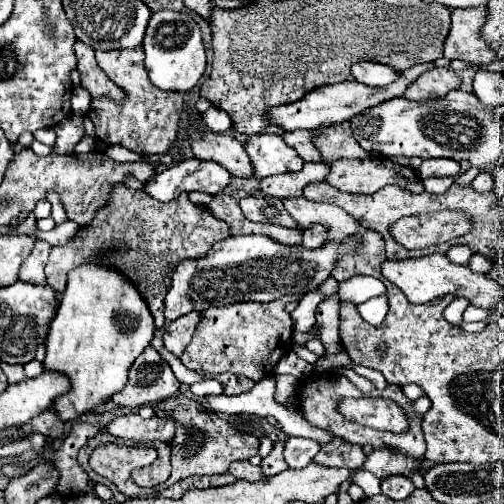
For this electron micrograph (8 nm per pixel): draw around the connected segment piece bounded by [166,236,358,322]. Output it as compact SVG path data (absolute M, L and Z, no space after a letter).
M228 236L222 242L216 242L206 258L198 258L194 262L180 262L180 266L172 274L172 288L166 294L166 320L176 320L192 310L206 310L206 306L226 306L234 302L270 302L274 298L282 298L286 294L306 294L316 290L332 270L334 260L338 260L350 246L356 246L358 238L348 238L342 246L326 244L318 250L306 250L304 246L282 246L266 236Z

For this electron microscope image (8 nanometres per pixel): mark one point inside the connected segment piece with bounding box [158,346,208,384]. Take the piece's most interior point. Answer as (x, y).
(184, 374)

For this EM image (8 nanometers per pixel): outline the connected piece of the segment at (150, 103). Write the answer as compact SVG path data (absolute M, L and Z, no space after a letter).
M142 46L132 50L98 50L96 62L104 70L104 74L125 92L126 97L120 104L115 103L110 97L102 96L92 99L90 112L86 114L92 124L96 138L106 144L120 144L128 150L138 154L156 156L166 154L176 140L178 122L184 110L184 100L180 92L166 92L156 88L148 72L144 68L144 50Z

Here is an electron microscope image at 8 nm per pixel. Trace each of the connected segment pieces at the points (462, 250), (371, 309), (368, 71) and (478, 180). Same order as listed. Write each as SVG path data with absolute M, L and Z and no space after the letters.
M454 246L454 248L448 250L446 256L456 264L468 264L468 260L472 256L472 250L468 246Z
M374 296L374 298L366 300L364 304L358 304L358 312L362 316L367 316L368 323L379 326L388 312L388 298L386 296Z
M358 62L350 68L350 74L354 76L356 82L366 84L366 86L388 86L394 82L394 74L398 74L394 68L376 64L376 62Z
M480 172L480 174L472 180L472 184L474 184L474 188L476 188L478 192L492 190L492 186L494 186L494 178L492 178L492 174L488 174L488 172Z

